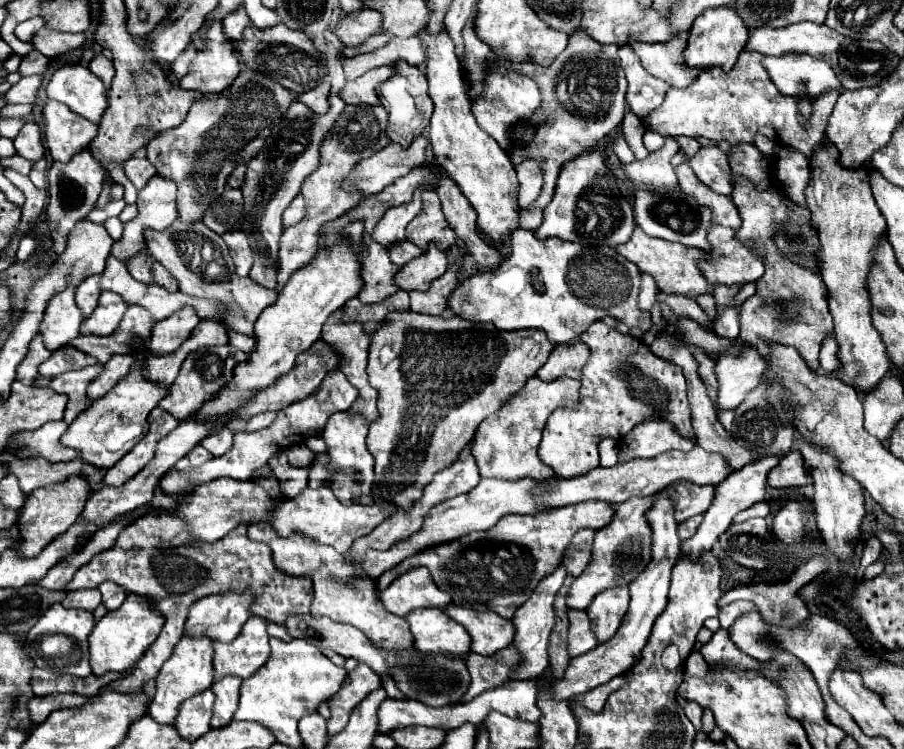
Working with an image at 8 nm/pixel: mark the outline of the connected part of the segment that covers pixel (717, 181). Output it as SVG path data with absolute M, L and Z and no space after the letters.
M706 146L700 148L692 158L690 166L694 174L714 192L730 196L730 166L728 166L728 156L716 146Z

